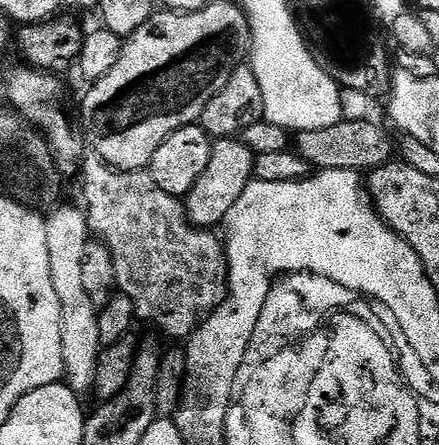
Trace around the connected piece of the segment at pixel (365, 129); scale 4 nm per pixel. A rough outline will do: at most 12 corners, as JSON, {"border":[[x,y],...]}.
{"border":[[372,119],[299,131],[317,170],[371,171],[396,149]]}

